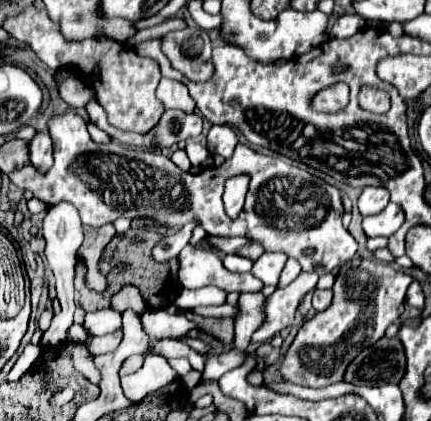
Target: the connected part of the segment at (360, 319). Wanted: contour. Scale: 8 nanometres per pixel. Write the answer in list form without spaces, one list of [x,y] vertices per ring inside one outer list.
[[[353,258],[339,268],[333,284],[333,302],[325,312],[315,314],[297,332],[289,352],[281,362],[281,374],[287,382],[321,388],[333,382],[341,382],[349,362],[369,344],[375,344],[385,336],[389,324],[397,322],[403,314],[405,292],[411,284],[411,276],[393,270],[389,264],[375,260]]]

